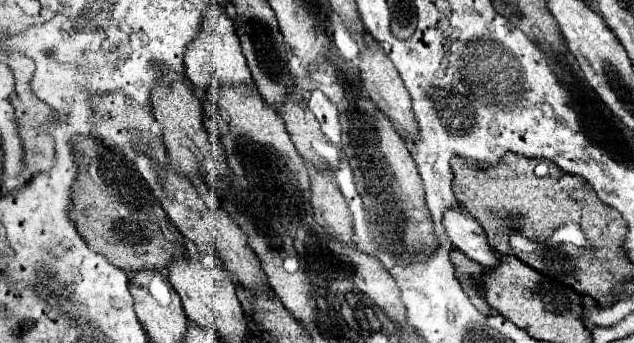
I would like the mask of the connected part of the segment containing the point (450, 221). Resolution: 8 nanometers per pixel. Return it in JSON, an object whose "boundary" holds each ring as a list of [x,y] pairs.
{"boundary":[[[460,207],[448,209],[442,217],[442,225],[444,225],[446,235],[452,241],[452,245],[456,249],[460,249],[464,255],[468,255],[470,259],[474,259],[476,263],[480,263],[482,267],[488,267],[488,269],[498,265],[496,253],[486,243],[486,235],[484,235],[480,223],[472,215],[468,215],[464,209],[460,209]]]}

